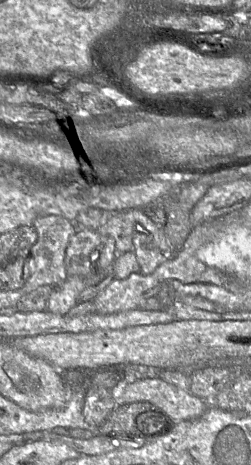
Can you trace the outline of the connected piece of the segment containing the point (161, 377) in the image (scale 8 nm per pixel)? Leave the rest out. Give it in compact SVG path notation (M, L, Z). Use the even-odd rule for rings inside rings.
M182 370L158 371L158 377L147 377L133 381L125 380L119 385L110 389L118 404L134 402L149 402L163 410L175 423L194 420L201 417L210 407L205 400L193 395L190 392L190 375Z

